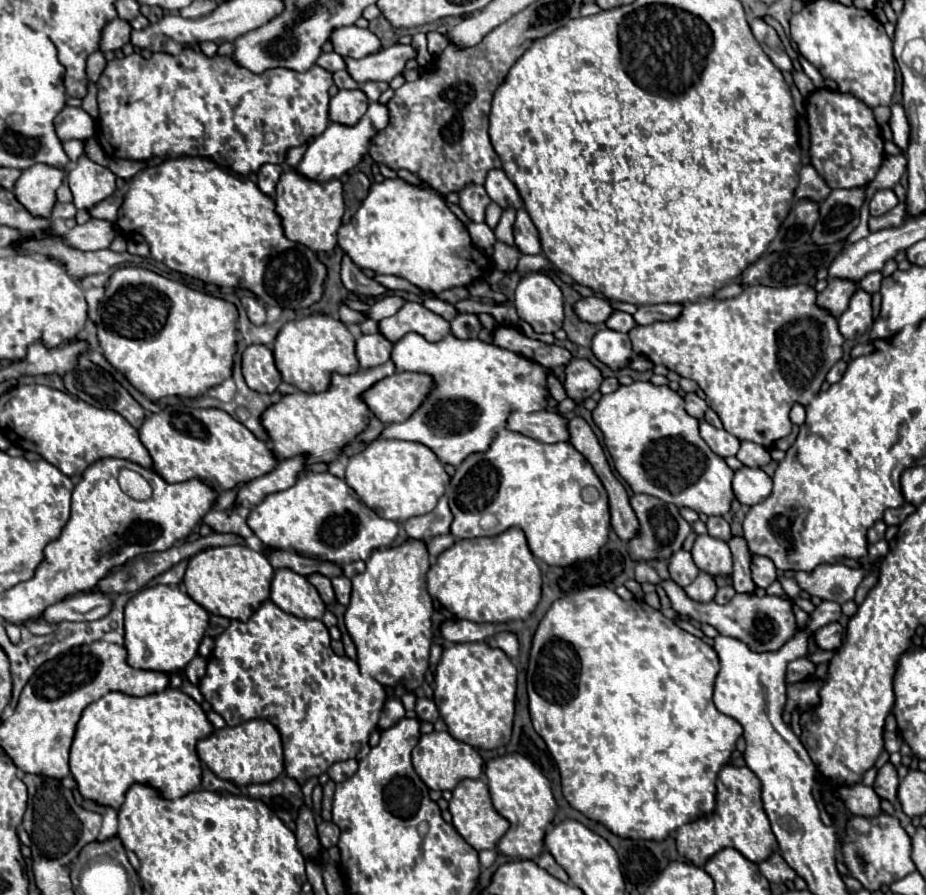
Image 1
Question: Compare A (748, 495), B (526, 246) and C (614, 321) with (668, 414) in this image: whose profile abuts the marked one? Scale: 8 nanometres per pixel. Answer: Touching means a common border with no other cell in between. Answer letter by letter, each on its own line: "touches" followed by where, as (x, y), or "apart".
A: touches (731, 485)
B: apart
C: apart

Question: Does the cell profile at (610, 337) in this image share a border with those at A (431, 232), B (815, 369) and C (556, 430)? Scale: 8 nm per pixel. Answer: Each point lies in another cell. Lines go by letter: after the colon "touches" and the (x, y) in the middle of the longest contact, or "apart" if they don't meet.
A: apart
B: touches (631, 344)
C: apart

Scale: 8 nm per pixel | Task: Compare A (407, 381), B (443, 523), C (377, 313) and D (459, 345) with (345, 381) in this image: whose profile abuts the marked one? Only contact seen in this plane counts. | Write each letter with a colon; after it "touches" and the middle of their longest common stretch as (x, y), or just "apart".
A: touches (373, 384)
B: apart
C: apart
D: touches (393, 364)

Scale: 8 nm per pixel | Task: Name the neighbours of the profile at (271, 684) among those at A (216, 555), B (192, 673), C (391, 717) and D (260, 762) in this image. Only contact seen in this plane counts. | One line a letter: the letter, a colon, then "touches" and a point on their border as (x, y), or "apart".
A: touches (251, 615)
B: touches (203, 673)
C: touches (381, 711)
D: touches (275, 728)

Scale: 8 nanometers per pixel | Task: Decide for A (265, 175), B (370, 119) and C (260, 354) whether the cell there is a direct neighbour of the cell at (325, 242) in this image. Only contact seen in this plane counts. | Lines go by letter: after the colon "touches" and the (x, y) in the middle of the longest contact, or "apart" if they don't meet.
A: touches (277, 182)
B: touches (313, 179)
C: apart

